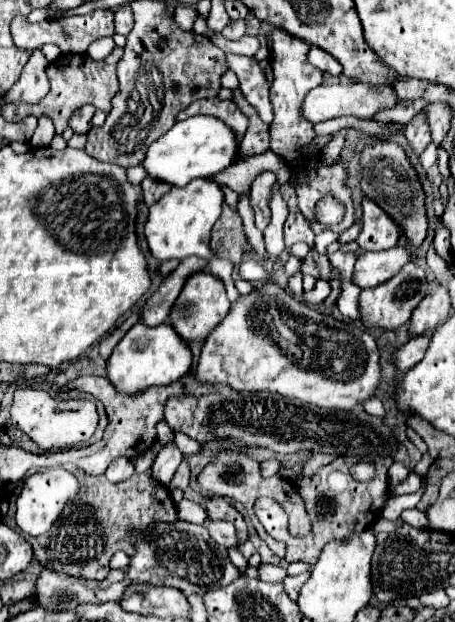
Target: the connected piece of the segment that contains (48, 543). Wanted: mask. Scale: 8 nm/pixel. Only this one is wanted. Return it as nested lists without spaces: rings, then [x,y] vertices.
[[[150,471],[146,473],[136,473],[130,479],[122,483],[108,483],[106,479],[92,479],[92,483],[82,483],[80,493],[76,495],[74,501],[66,503],[60,519],[52,525],[52,529],[40,537],[26,537],[28,543],[34,549],[34,557],[40,561],[42,567],[58,573],[68,573],[68,575],[78,575],[78,577],[88,577],[88,579],[104,579],[108,575],[108,561],[116,551],[130,553],[130,539],[126,539],[126,531],[130,527],[146,527],[146,523],[156,523],[156,521],[168,521],[174,523],[178,521],[176,515],[176,503],[172,503],[170,491],[158,483]]]

